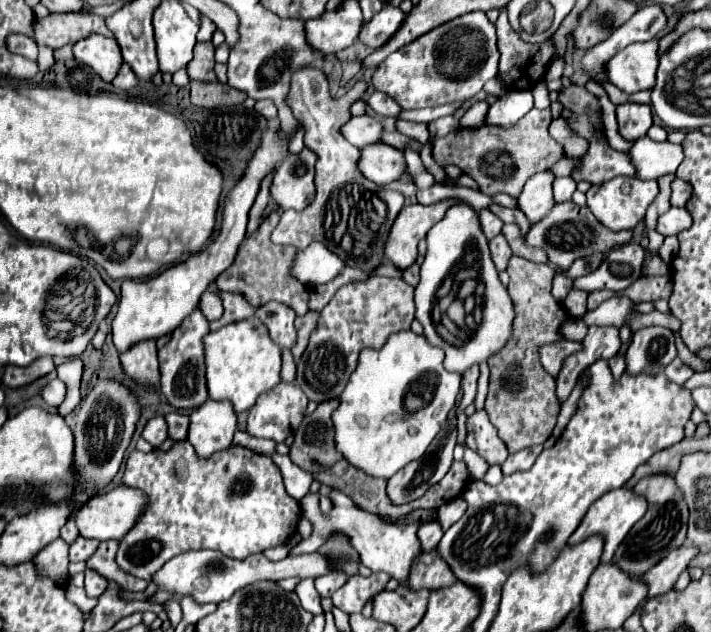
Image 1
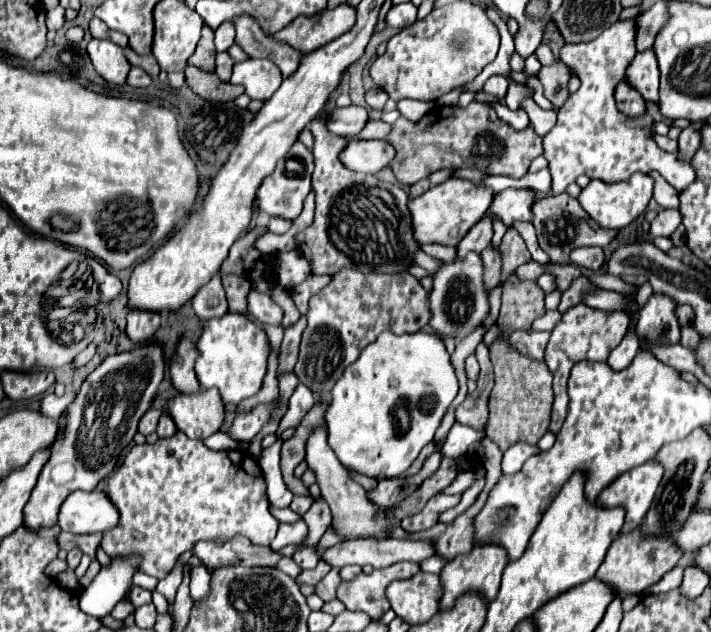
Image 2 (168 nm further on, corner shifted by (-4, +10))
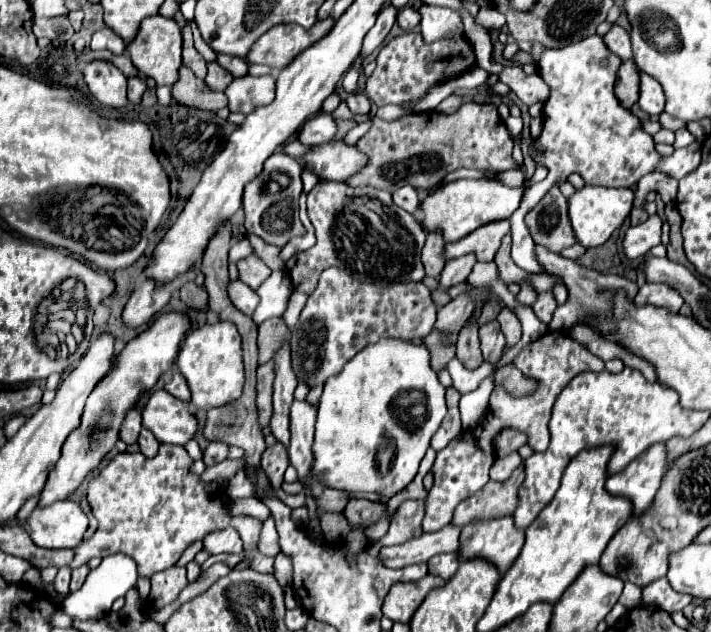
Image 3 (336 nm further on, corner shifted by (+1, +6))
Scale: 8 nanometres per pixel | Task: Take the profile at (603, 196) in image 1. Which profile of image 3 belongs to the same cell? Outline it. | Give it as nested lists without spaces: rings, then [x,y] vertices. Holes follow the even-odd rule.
[[[585,185],[573,197],[569,197],[569,221],[571,221],[571,229],[575,233],[577,243],[581,243],[587,249],[603,245],[613,235],[613,231],[619,229],[623,225],[623,221],[629,217],[631,207],[633,207],[633,191],[631,189]]]

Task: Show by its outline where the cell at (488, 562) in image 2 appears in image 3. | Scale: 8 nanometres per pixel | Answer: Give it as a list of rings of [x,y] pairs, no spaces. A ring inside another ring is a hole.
[[[495,517],[471,521],[461,531],[461,559],[485,557],[499,567],[501,575],[519,557],[525,543],[525,531],[515,527],[513,517]]]

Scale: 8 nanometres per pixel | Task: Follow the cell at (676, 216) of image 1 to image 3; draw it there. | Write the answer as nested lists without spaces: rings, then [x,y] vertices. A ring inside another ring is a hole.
[[[651,215],[645,223],[627,229],[623,237],[623,253],[627,259],[635,261],[639,257],[645,257],[649,249],[659,243],[661,243],[661,219],[657,215]]]

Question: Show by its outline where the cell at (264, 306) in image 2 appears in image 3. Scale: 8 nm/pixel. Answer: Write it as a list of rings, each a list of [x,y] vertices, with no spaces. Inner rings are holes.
[[[235,279],[235,281],[229,281],[227,285],[227,295],[231,299],[231,303],[245,315],[251,315],[259,303],[259,297],[257,293],[245,285],[241,279]]]

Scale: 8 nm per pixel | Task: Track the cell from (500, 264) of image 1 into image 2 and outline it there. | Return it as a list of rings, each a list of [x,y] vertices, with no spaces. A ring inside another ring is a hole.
[[[488,245],[482,253],[482,261],[486,265],[484,281],[486,281],[488,291],[490,291],[492,287],[496,287],[500,283],[500,277],[502,277],[502,253],[500,253],[500,249],[494,245]]]

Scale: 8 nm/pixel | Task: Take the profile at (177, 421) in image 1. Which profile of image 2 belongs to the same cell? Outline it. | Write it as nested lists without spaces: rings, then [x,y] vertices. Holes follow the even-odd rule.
[[[164,411],[162,417],[160,417],[160,423],[158,423],[156,433],[158,433],[160,437],[172,437],[176,431],[178,431],[178,429],[176,429],[176,423],[174,423],[172,417],[168,417],[168,413]]]

